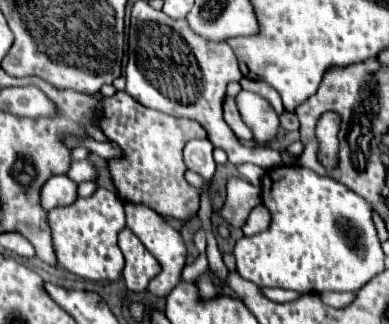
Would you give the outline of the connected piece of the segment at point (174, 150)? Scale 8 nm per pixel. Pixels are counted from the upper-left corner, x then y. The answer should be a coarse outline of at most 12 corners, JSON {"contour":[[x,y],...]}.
{"contour":[[105,98],[101,130],[121,200],[191,220],[199,194],[183,146],[201,124]]}

